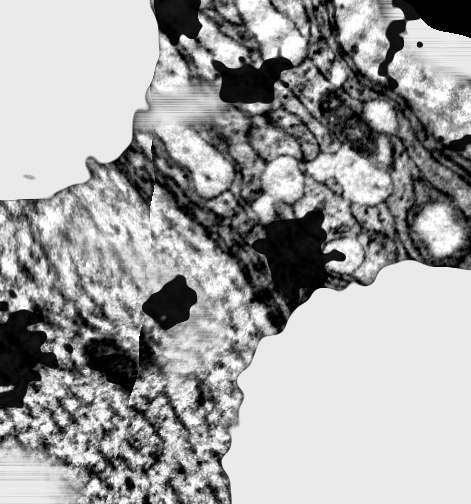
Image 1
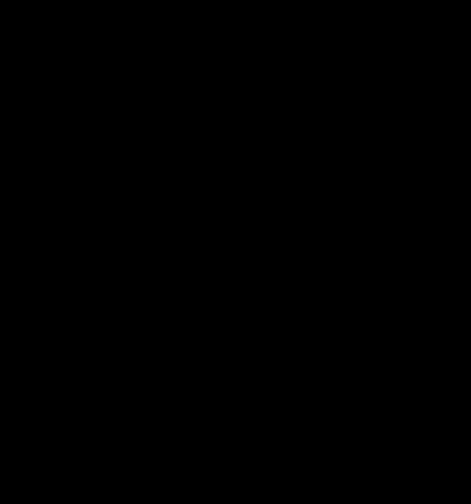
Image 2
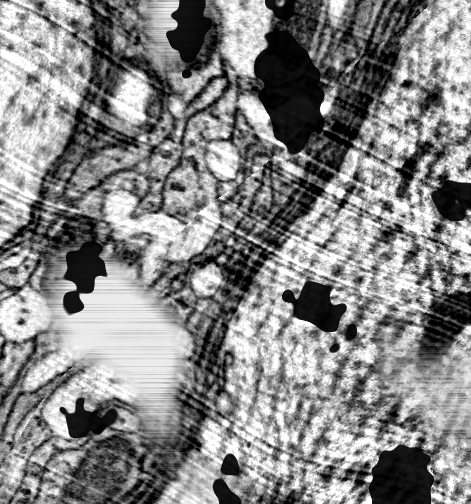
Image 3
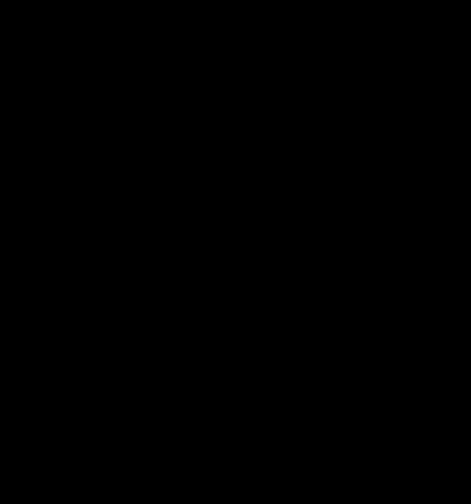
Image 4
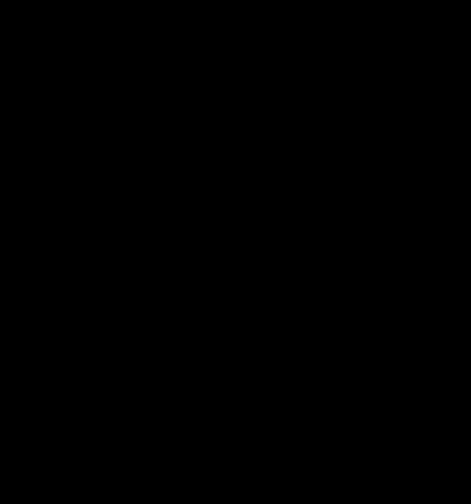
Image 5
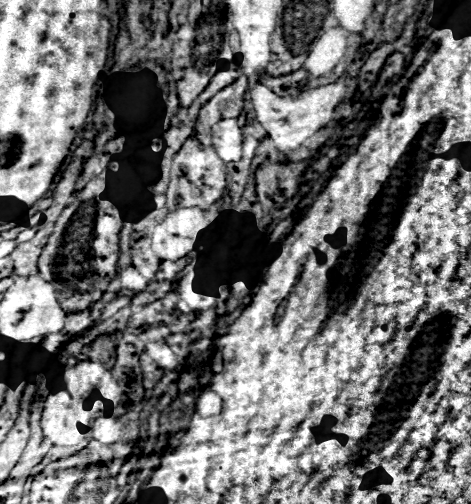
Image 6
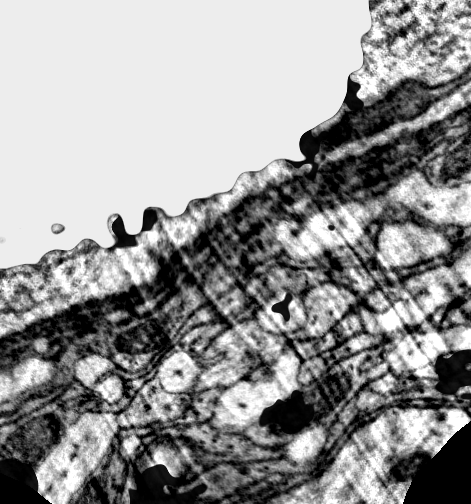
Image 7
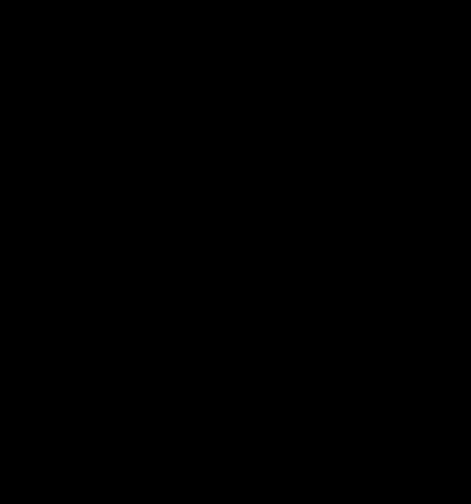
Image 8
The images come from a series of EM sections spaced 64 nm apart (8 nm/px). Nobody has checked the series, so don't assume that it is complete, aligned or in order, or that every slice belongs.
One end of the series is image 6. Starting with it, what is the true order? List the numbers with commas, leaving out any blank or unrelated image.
6, 3, 1, 7

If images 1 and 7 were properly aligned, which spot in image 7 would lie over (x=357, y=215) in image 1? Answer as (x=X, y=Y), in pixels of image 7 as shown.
(x=213, y=388)

